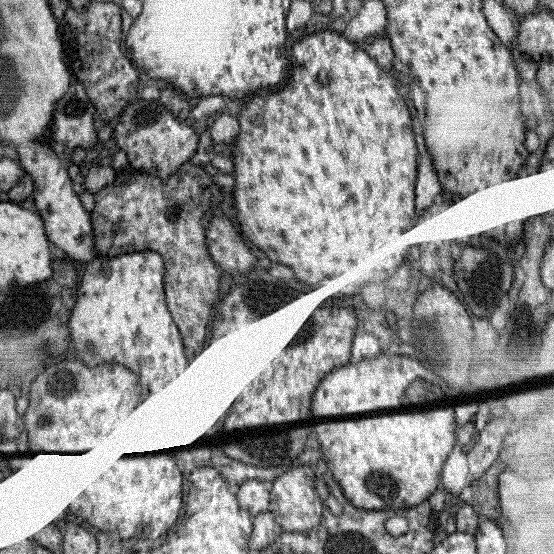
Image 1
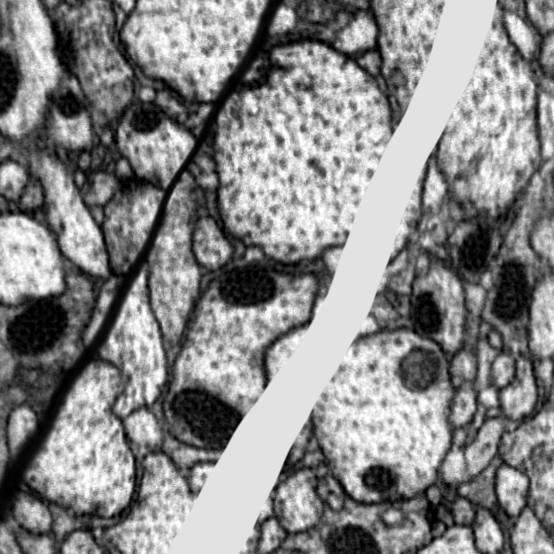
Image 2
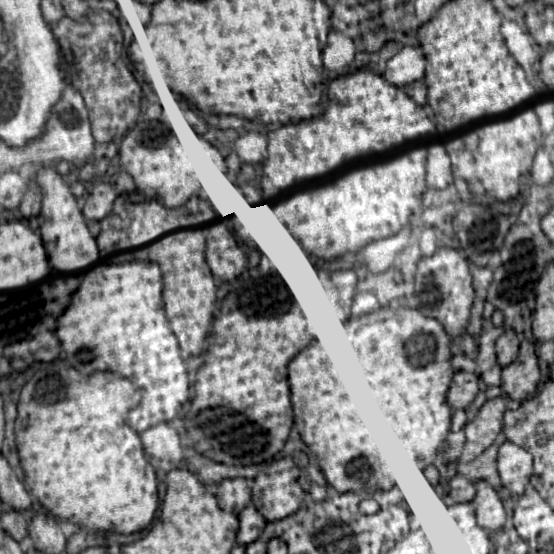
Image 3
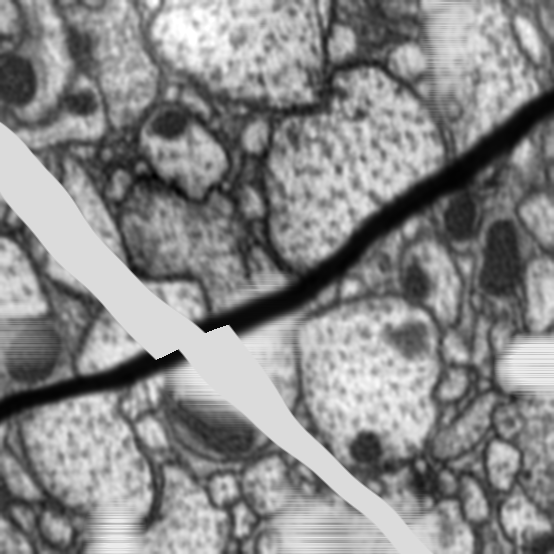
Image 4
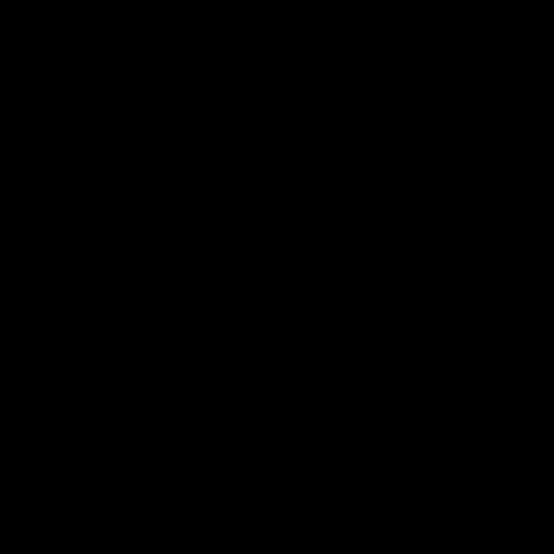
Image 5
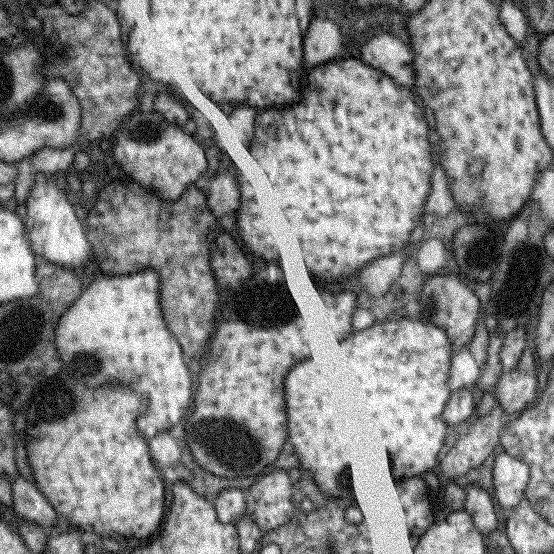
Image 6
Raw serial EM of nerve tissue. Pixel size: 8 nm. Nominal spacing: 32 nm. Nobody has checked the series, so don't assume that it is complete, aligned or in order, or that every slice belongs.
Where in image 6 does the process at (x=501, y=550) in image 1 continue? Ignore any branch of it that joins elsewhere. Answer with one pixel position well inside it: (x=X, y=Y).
(x=477, y=502)

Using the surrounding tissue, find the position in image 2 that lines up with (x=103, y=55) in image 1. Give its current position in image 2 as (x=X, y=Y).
(x=96, y=49)

